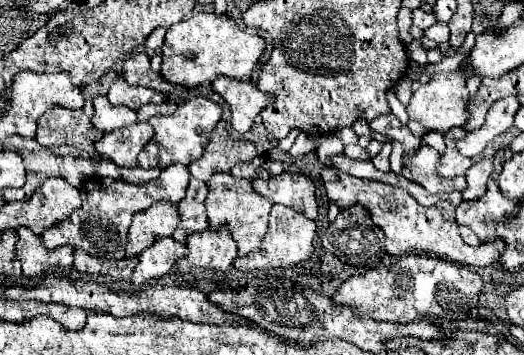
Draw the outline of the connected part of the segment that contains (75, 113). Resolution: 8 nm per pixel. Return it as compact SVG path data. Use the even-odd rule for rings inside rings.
M90 100L82 106L82 110L66 110L54 106L38 120L38 144L44 148L68 144L86 154L94 154L94 142L102 136L102 132L92 126L92 114L94 108Z

